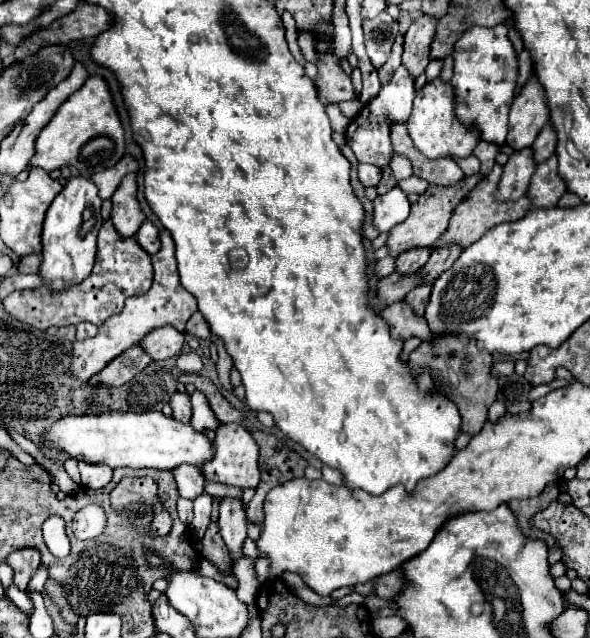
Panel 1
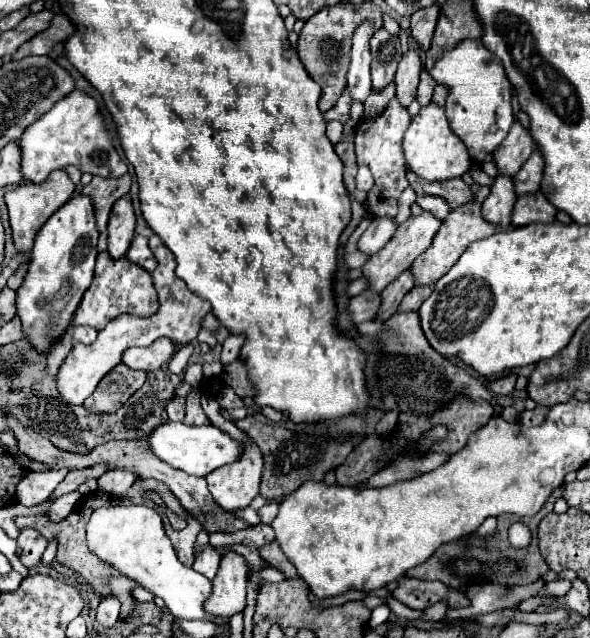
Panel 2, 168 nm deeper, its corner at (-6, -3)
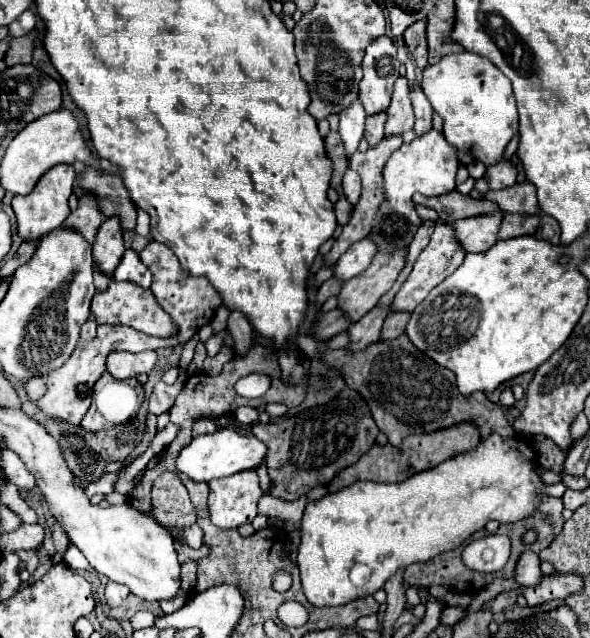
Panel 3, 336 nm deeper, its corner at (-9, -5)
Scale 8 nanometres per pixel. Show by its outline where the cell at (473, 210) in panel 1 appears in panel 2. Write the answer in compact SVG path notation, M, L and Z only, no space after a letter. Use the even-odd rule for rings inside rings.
M472 184L470 186L472 190L472 200L466 202L466 206L458 206L454 208L446 218L444 218L444 224L442 228L438 230L436 238L432 240L430 248L426 252L422 252L414 264L412 264L412 272L416 276L416 284L422 286L422 284L432 284L436 282L440 276L444 276L454 264L456 260L464 254L464 250L478 238L486 238L486 236L492 236L498 232L498 226L494 226L492 222L484 222L486 218L482 218L482 202L488 198L490 194L490 186L478 186L478 184Z

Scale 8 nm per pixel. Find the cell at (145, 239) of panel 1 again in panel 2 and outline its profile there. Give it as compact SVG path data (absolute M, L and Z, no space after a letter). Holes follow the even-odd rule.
M136 236L132 240L126 256L128 256L130 262L142 266L148 272L152 272L156 268L156 264L158 264L156 258L154 258L154 254L152 254L152 250L150 250L150 246L148 246L148 238L146 236Z

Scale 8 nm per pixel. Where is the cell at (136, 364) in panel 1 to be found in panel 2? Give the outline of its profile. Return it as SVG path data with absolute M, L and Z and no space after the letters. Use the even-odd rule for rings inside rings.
M126 364L110 370L106 378L98 384L98 390L84 402L90 412L116 412L142 384L146 382L146 372L130 370Z

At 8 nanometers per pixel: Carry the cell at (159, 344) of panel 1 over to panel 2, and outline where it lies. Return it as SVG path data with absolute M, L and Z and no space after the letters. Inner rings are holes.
M158 338L150 346L138 346L138 348L134 346L126 350L126 354L122 356L122 362L134 370L154 372L162 364L166 364L174 356L174 352L176 352L176 346L170 344L168 338Z

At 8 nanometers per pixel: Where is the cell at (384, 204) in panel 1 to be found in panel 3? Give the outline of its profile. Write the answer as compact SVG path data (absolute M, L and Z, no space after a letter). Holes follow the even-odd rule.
M367 238L359 240L357 244L351 244L351 248L335 262L333 276L345 282L351 280L353 276L361 274L371 264L375 252L377 252L377 246Z

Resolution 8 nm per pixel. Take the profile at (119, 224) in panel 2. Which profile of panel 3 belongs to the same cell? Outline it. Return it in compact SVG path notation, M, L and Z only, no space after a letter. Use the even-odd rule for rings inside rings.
M107 218L93 242L93 260L95 266L105 274L111 276L113 270L117 268L117 264L121 262L125 252L123 246L123 232L119 228L119 222L115 218Z

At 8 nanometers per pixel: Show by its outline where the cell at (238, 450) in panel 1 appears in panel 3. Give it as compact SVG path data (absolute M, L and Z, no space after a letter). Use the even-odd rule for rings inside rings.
M247 470L247 472L237 472L229 478L221 478L221 480L211 480L209 482L209 516L211 522L221 528L221 530L231 530L231 528L239 528L241 524L251 522L257 516L257 500L263 496L261 488L259 488L259 478L255 470Z

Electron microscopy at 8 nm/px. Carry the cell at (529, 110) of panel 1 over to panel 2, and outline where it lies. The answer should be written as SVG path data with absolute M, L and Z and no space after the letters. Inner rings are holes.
M516 120L502 146L494 152L494 162L498 164L500 174L514 176L522 168L522 164L530 158L534 148L536 142L530 134L530 128L524 128L522 122Z

